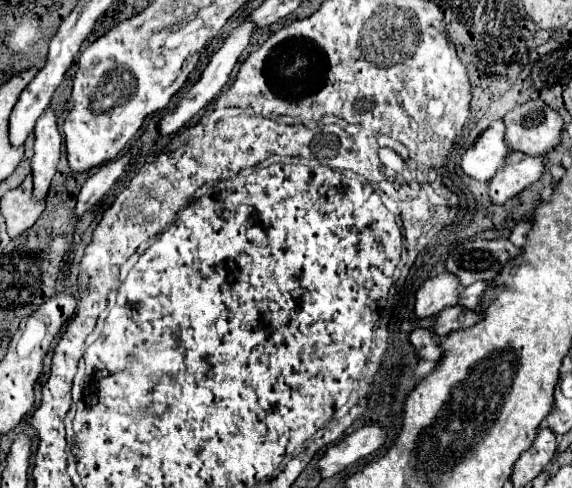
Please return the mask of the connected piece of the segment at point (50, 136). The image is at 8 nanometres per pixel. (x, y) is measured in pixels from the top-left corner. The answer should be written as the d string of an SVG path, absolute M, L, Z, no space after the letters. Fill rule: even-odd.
M48 108L34 128L34 156L32 156L32 176L34 176L34 198L36 202L46 198L50 182L56 174L56 164L60 158L62 138L56 126L56 116Z

